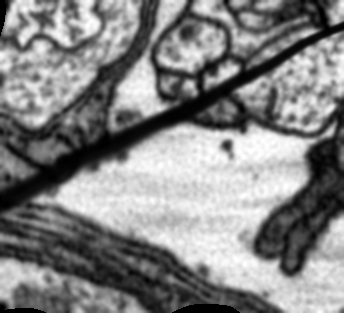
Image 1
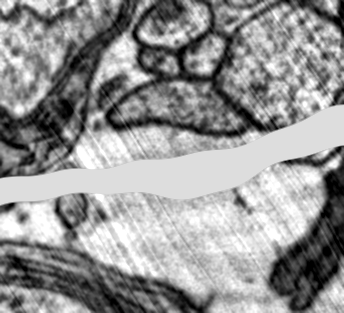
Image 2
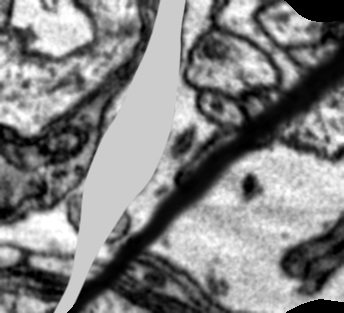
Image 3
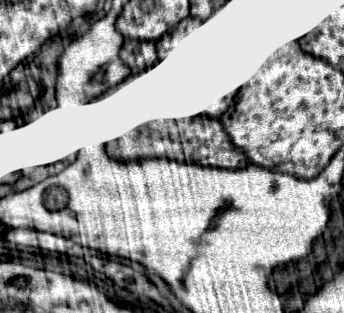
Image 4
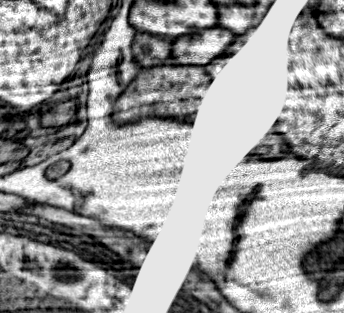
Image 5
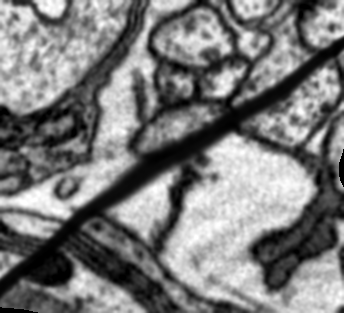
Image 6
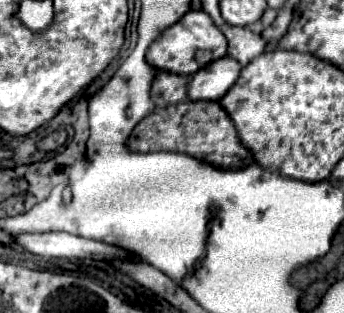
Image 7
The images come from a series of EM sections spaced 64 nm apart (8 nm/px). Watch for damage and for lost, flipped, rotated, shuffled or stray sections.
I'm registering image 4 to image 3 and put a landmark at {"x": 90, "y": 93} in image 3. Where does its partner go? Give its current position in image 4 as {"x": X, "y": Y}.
{"x": 45, "y": 38}

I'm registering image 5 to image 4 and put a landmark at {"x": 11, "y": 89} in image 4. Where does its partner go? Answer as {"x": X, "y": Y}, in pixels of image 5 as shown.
{"x": 51, "y": 110}

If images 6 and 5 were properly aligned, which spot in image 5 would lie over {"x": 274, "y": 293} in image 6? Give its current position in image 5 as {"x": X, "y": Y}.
{"x": 329, "y": 308}

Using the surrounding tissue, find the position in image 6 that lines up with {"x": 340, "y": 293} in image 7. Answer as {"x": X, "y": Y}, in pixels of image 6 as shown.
{"x": 311, "y": 267}

